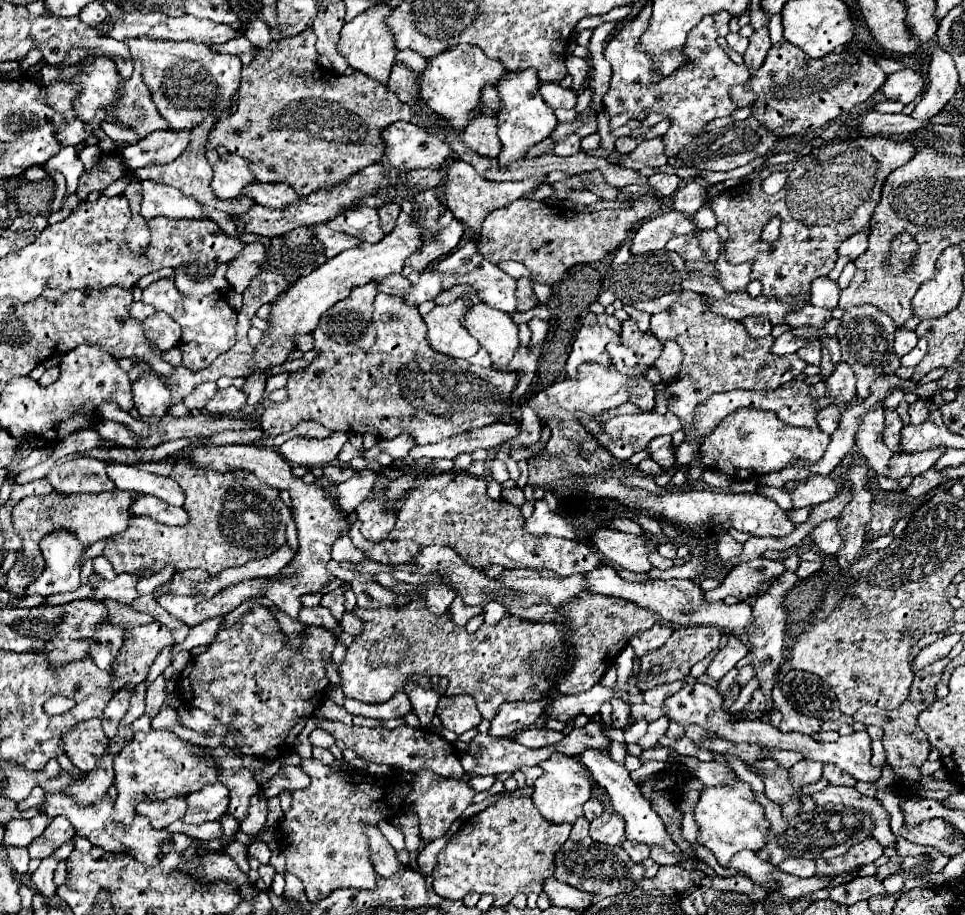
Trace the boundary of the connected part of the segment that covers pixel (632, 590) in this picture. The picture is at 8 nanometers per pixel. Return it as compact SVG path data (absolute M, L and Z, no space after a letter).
M600 563L594 571L586 573L586 585L588 591L592 593L602 593L602 595L612 595L620 597L626 601L632 601L640 607L648 607L654 613L658 613L664 621L678 625L678 627L690 627L690 625L710 625L710 627L720 627L722 631L728 631L744 641L744 629L748 621L752 621L752 609L748 603L736 603L736 605L726 605L722 601L708 603L704 599L704 591L700 589L698 583L690 579L670 579L670 581L646 581L646 583L632 583L622 579L610 565Z

